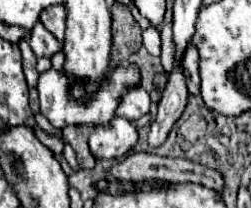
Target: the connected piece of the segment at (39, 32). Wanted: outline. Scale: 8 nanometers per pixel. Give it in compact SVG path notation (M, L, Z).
M37 23L31 29L29 45L31 45L31 49L33 49L33 53L35 53L37 59L41 59L41 57L53 57L55 53L61 51L61 43L41 23Z

